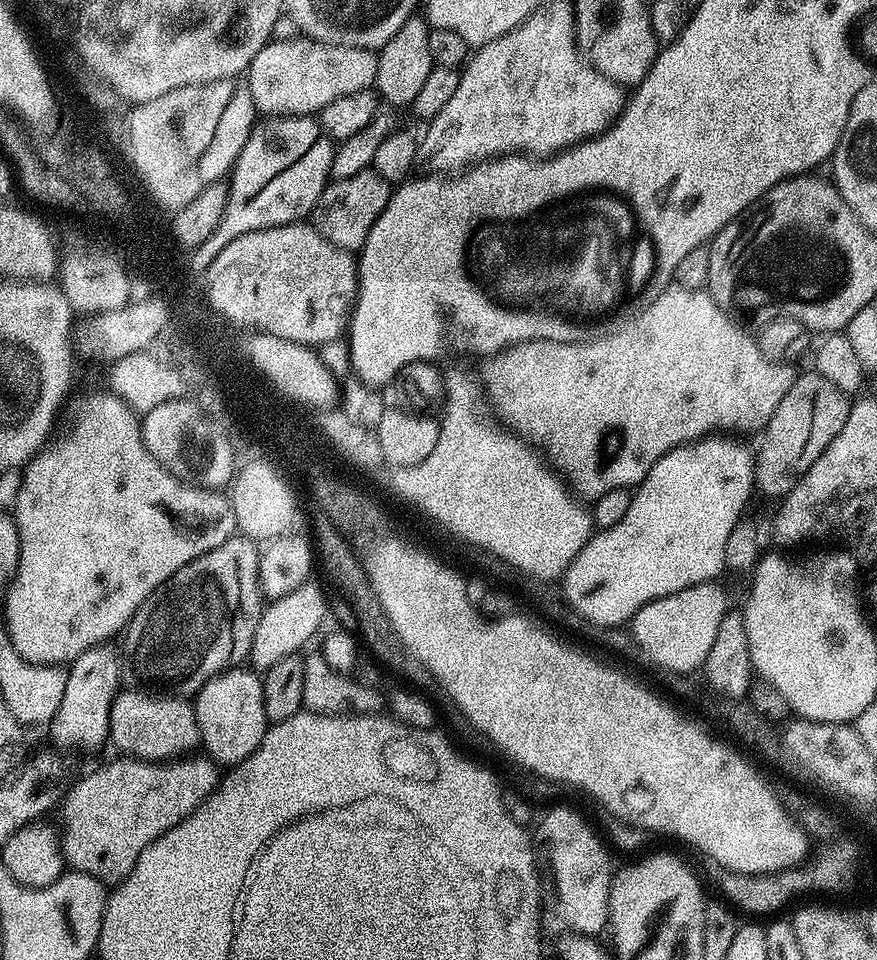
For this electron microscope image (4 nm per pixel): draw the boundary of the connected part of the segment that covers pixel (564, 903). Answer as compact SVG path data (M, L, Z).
M552 808L535 825L534 844L538 849L538 875L540 878L540 891L542 904L548 908L565 924L569 933L578 936L599 937L599 932L609 927L608 911L610 910L610 890L614 867L608 857L609 849L605 841L596 837L596 832L572 808Z

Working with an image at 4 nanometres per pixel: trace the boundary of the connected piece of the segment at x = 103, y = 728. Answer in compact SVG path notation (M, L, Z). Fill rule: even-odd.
M101 646L91 648L82 653L79 658L67 665L66 690L63 691L62 702L46 732L52 735L57 749L69 753L92 752L103 744L109 743L110 706L117 692L121 691L120 658L115 647Z

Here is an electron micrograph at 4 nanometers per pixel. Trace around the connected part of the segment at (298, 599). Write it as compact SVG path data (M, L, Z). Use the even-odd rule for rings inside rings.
M315 582L298 586L282 598L265 603L264 612L258 618L258 630L254 630L252 645L248 651L251 667L263 670L274 666L282 658L303 653L304 643L321 631L320 623L324 620L324 592ZM253 664L253 665L252 665Z

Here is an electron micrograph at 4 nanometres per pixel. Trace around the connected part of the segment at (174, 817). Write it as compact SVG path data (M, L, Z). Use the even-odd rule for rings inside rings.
M204 754L167 762L116 759L120 760L85 776L83 773L58 805L58 835L65 865L71 871L98 878L105 886L118 885L127 878L138 854L186 819L222 780L216 761Z

